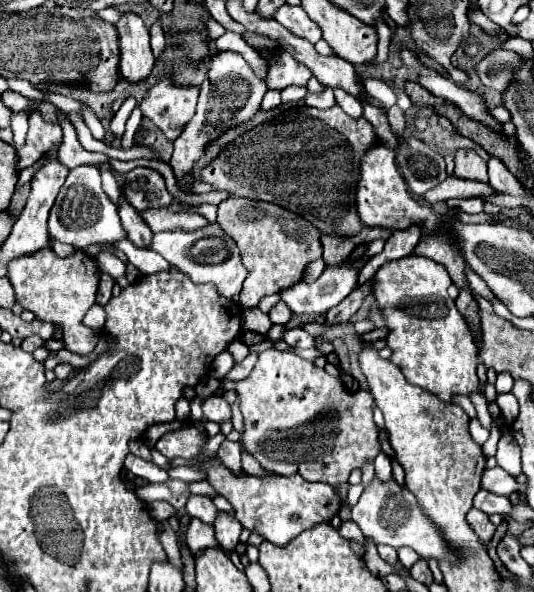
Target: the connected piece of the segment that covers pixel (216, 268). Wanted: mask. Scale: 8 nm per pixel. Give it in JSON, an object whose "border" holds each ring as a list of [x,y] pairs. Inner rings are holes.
{"border":[[[217,222],[207,224],[201,230],[193,230],[193,232],[185,232],[185,230],[159,232],[153,236],[151,250],[159,252],[171,266],[179,268],[193,282],[211,282],[217,286],[221,296],[237,302],[239,292],[241,292],[241,284],[247,278],[247,270],[241,262],[241,254],[237,250],[237,244],[233,240],[225,240],[225,242],[215,244],[215,238],[229,238]]]}

